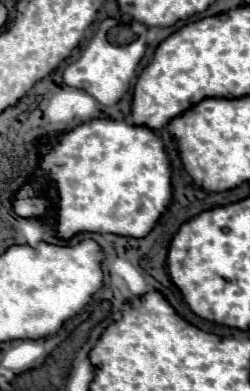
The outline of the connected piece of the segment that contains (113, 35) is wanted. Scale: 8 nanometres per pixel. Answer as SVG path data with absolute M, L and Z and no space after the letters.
M106 19L100 23L82 57L64 69L64 83L90 93L102 105L114 105L128 91L136 65L146 51L146 25Z

